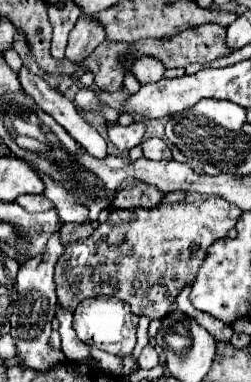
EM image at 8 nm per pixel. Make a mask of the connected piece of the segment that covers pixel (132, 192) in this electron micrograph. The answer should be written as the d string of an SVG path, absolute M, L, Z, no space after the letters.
M132 183L124 189L120 189L112 201L112 209L130 209L130 207L154 207L162 203L166 197L164 191L158 191L158 187L148 183Z

